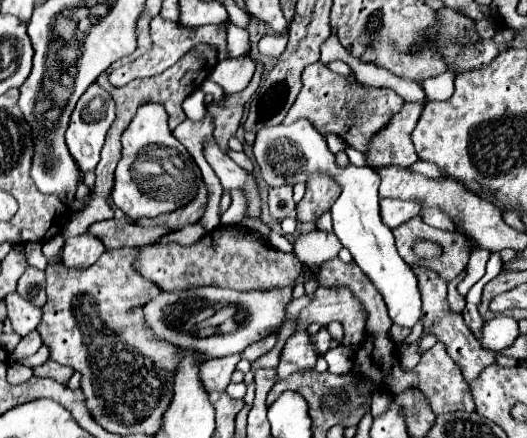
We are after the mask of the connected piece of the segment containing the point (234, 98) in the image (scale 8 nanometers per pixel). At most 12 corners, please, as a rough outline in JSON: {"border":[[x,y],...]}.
{"border":[[256,63],[250,85],[208,103],[214,141],[228,153],[246,101],[256,93],[264,65]]}

